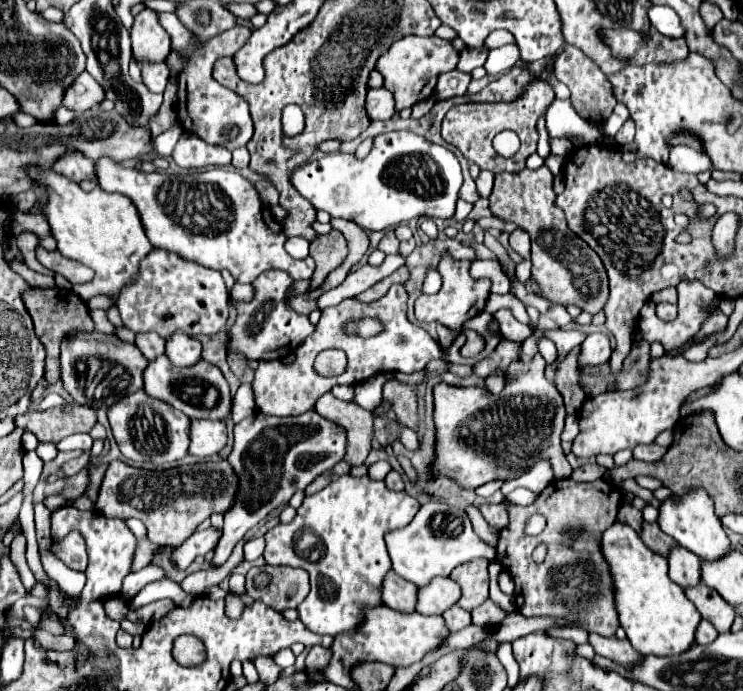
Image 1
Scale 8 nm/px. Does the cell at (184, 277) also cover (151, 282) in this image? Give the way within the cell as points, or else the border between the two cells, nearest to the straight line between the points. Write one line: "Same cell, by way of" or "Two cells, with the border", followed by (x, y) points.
Same cell, by way of (170, 276)

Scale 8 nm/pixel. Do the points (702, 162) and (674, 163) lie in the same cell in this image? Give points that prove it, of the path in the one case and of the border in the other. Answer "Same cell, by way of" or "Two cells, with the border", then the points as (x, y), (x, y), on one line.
Same cell, by way of (688, 162)

